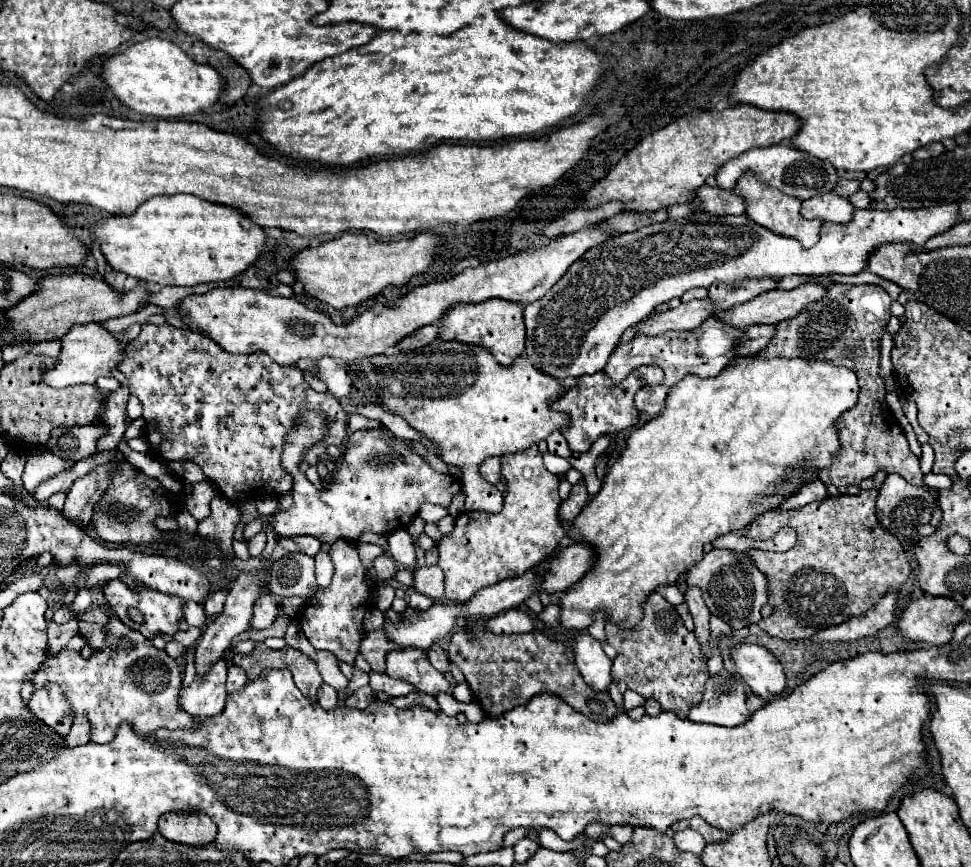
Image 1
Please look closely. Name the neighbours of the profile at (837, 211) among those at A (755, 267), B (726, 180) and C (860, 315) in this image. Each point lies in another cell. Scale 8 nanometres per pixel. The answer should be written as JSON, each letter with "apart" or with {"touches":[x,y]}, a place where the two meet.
{"A":{"touches":[842,223]},"B":{"touches":[817,194]},"C":"apart"}

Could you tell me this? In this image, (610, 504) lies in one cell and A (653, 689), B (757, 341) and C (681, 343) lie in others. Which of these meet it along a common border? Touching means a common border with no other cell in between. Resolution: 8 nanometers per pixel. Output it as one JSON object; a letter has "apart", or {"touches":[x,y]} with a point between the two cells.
{"A":{"touches":[638,621]},"B":{"touches":[747,355]},"C":{"touches":[686,375]}}

